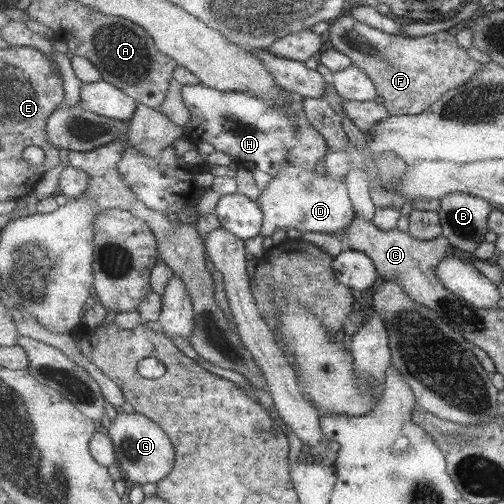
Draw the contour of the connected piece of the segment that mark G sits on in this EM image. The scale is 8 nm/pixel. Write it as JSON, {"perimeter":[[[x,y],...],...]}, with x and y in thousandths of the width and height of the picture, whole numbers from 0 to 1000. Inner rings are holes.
{"perimeter":[[[234,819],[214,851],[228,883],[234,927],[244,944],[286,966],[312,962],[347,925],[343,875],[294,825],[264,819]]]}

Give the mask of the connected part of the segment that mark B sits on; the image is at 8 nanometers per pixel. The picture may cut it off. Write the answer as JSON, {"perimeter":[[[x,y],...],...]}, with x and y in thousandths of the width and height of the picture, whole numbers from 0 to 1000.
{"perimeter":[[[895,381],[877,393],[869,417],[881,456],[879,466],[895,478],[897,488],[933,502],[942,500],[962,480],[962,468],[970,460],[970,425],[980,415],[982,409],[960,393],[919,385],[919,381]]]}

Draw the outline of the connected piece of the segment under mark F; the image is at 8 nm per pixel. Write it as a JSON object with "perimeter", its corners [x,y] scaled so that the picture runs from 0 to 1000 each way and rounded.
{"perimeter":[[[694,28],[669,36],[653,62],[661,95],[696,113],[698,127],[712,131],[746,165],[752,190],[762,194],[762,210],[778,230],[843,224],[887,183],[933,163],[960,131],[933,115],[927,97],[907,87],[903,69],[885,60],[813,75],[772,67]]]}

